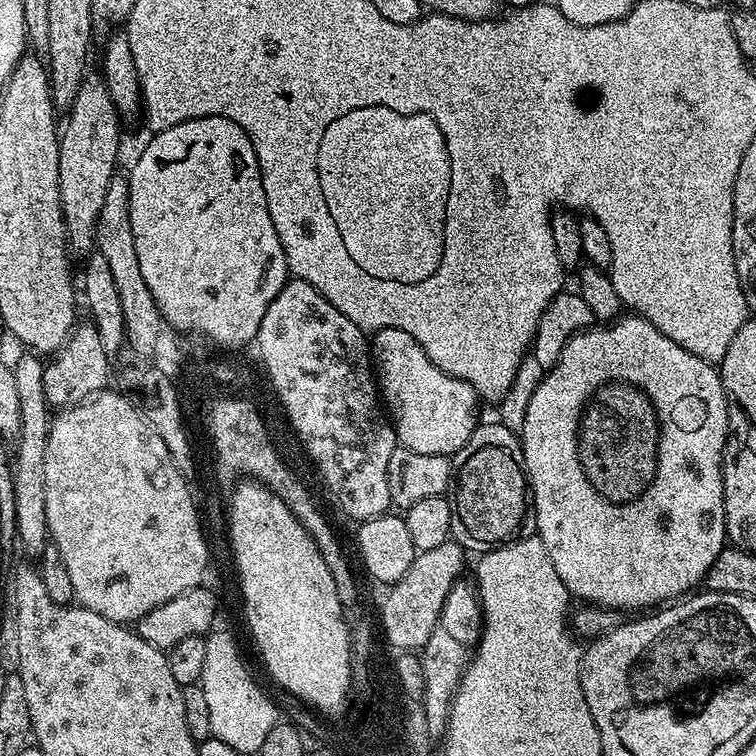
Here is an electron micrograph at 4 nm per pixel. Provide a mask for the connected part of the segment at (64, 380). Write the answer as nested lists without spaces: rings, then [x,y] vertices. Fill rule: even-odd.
[[[81,319],[72,329],[68,340],[44,365],[44,389],[49,405],[60,410],[65,406],[83,404],[85,400],[109,387],[108,375],[112,372],[110,353],[102,346],[102,334],[91,319]]]

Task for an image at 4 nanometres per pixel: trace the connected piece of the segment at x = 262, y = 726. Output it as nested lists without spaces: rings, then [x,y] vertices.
[[[216,630],[207,637],[206,659],[202,665],[199,684],[206,693],[212,735],[234,746],[234,750],[242,754],[259,753],[266,734],[270,734],[270,730],[274,730],[278,722],[276,704],[256,685],[255,678],[248,673],[244,656],[230,633]]]

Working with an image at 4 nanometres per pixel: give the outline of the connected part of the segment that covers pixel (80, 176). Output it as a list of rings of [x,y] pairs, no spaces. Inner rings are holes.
[[[89,71],[74,98],[71,108],[67,109],[68,121],[63,121],[62,131],[59,133],[60,153],[58,154],[58,186],[60,187],[60,201],[64,225],[68,231],[68,242],[73,253],[87,254],[93,251],[96,239],[96,223],[98,214],[102,210],[102,198],[106,198],[106,190],[110,182],[117,175],[116,155],[120,152],[120,128],[122,121],[116,113],[114,102],[110,98],[110,90],[106,90],[106,82],[99,71]]]

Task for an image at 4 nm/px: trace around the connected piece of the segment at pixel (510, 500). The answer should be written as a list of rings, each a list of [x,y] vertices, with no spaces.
[[[484,444],[464,460],[452,462],[451,539],[469,553],[506,544],[519,533],[516,531],[524,520],[524,507],[530,504],[530,489],[524,474],[524,454],[516,452],[504,444]]]

